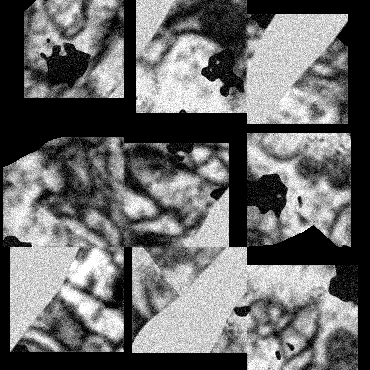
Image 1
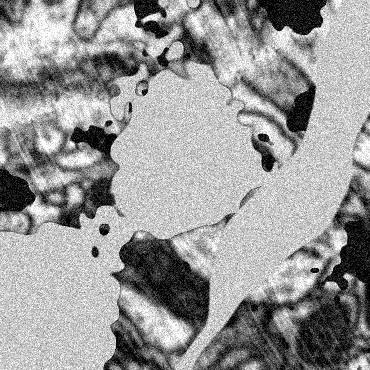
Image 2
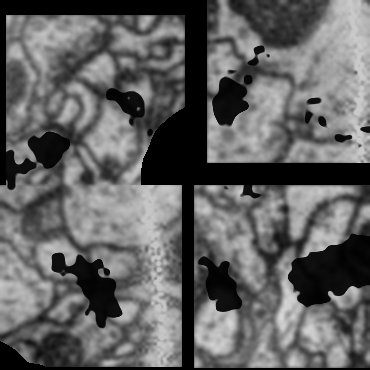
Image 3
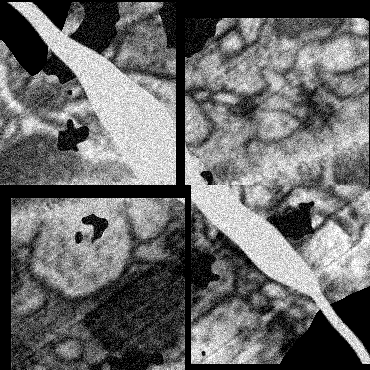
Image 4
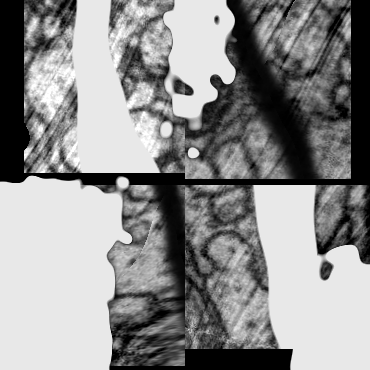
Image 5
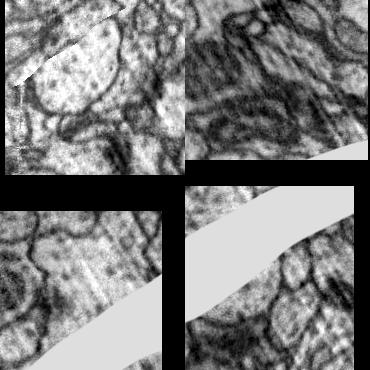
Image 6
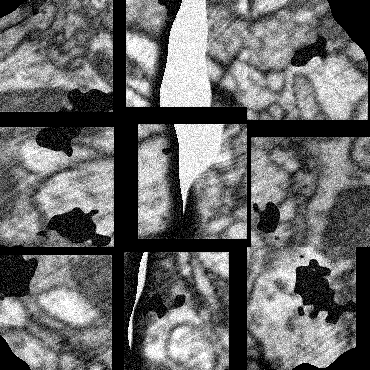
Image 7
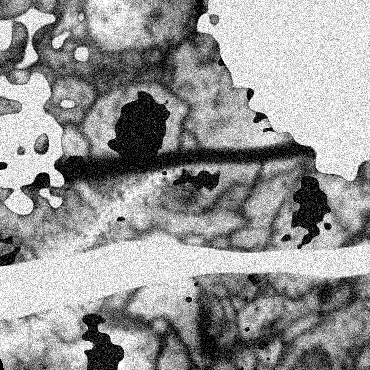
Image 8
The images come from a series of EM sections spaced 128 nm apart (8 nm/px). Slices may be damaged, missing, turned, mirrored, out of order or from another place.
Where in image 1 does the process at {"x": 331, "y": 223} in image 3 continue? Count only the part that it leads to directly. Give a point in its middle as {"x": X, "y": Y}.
{"x": 34, "y": 220}

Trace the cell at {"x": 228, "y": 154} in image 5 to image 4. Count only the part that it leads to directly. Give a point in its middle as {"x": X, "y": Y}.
{"x": 147, "y": 218}

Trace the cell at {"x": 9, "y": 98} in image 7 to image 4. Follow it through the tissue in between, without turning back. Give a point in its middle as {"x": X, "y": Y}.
{"x": 49, "y": 156}

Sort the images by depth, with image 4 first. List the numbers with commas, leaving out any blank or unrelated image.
4, 7, 2, 1, 6, 8, 5, 3

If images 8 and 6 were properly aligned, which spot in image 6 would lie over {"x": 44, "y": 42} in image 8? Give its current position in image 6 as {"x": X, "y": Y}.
{"x": 317, "y": 366}

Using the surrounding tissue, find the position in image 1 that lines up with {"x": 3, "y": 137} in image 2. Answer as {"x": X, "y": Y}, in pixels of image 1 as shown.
{"x": 78, "y": 200}

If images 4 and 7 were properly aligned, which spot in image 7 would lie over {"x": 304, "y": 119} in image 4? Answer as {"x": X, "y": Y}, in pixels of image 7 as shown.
{"x": 289, "y": 153}

